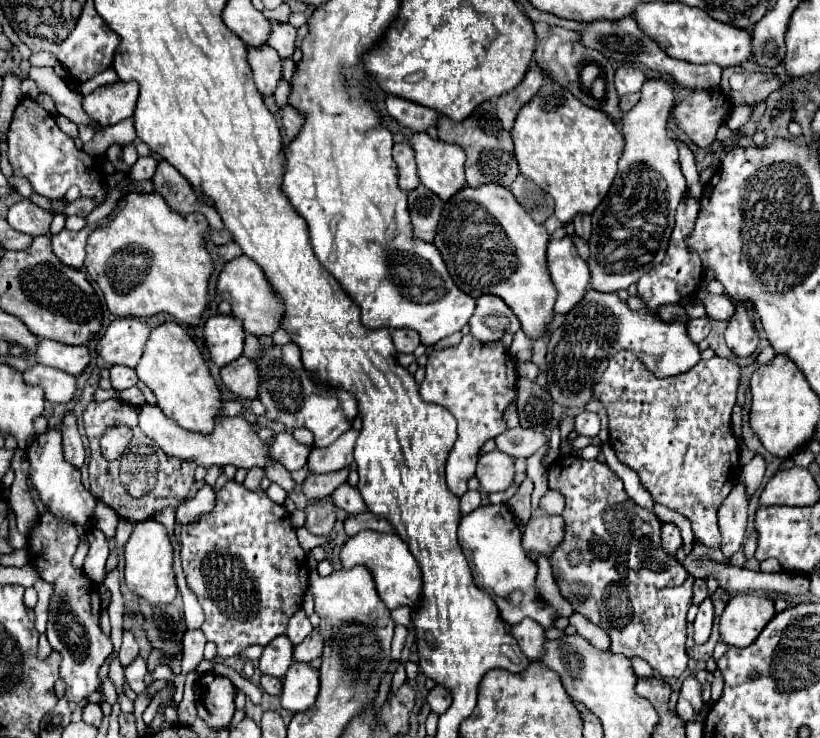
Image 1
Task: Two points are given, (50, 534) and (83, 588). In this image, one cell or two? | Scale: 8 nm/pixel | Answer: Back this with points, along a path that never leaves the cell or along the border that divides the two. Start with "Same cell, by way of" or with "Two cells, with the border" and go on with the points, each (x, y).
Same cell, by way of (78, 594)

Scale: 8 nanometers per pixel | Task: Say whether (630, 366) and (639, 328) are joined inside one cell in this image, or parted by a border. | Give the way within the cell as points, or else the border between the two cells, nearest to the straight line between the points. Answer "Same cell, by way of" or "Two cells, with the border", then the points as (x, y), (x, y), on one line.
Two cells, with the border (593, 396), (595, 384), (596, 381), (599, 381), (601, 370), (619, 352), (633, 353), (659, 378), (681, 375), (683, 372), (688, 372), (701, 359)

